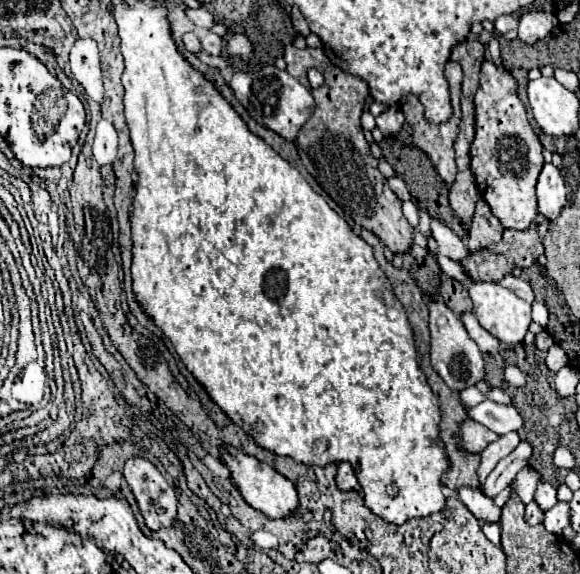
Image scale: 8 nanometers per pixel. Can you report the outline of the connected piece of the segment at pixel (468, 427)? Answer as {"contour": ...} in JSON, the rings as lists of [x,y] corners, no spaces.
{"contour":[[[470,420],[470,422],[464,422],[462,424],[462,438],[460,438],[460,444],[464,450],[468,452],[482,452],[488,444],[496,442],[500,436],[494,434],[492,430],[488,430],[486,426]]]}

